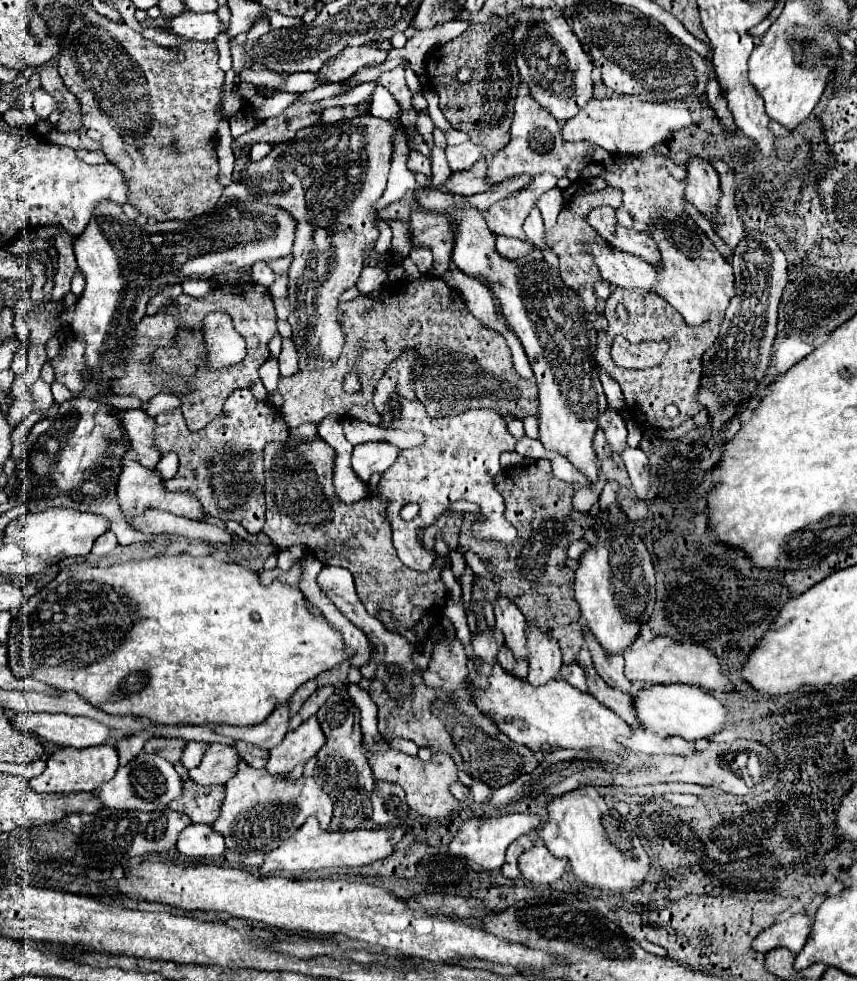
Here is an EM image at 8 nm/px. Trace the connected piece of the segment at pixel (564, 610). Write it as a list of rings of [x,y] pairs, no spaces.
[[[549,459],[503,469],[499,477],[495,477],[495,485],[505,499],[505,519],[517,529],[517,539],[511,549],[499,549],[499,545],[483,545],[483,541],[475,541],[471,537],[471,523],[475,519],[473,513],[463,515],[457,551],[461,555],[465,555],[465,551],[477,553],[495,575],[495,579],[491,579],[491,595],[487,599],[483,599],[483,595],[479,595],[479,591],[473,587],[473,613],[479,621],[479,613],[483,613],[485,603],[495,605],[499,595],[509,597],[527,621],[535,623],[541,633],[547,633],[561,645],[563,663],[571,665],[575,663],[579,649],[585,645],[585,639],[579,625],[579,605],[575,605],[573,599],[575,573],[565,565],[567,547],[573,541],[583,539],[585,531],[595,529],[597,519],[591,513],[573,509],[571,499],[579,489],[579,483],[567,483],[553,477]]]

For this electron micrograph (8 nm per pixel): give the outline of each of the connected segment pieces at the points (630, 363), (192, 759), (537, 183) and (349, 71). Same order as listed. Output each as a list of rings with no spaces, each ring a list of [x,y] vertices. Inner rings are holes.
[[[615,339],[611,347],[611,357],[615,365],[623,369],[645,369],[659,365],[667,353],[669,345],[663,341],[647,341],[647,343],[629,343],[625,339]]]
[[[189,741],[189,743],[185,745],[185,749],[183,749],[183,755],[181,755],[181,763],[183,763],[183,767],[185,767],[185,769],[193,769],[193,767],[197,767],[207,747],[209,747],[209,745],[205,745],[205,743]]]
[[[551,173],[533,177],[531,185],[527,185],[521,193],[501,199],[493,207],[487,209],[485,221],[487,221],[489,229],[496,236],[519,237],[525,241],[525,233],[523,233],[521,225],[523,225],[527,213],[535,205],[537,197],[541,197],[545,191],[553,189],[555,185],[557,185],[557,177]]]
[[[367,45],[363,47],[351,47],[343,49],[341,55],[335,55],[325,67],[319,71],[323,83],[333,83],[341,79],[349,79],[357,69],[371,65],[371,63],[385,63],[387,51],[381,49],[371,49]]]

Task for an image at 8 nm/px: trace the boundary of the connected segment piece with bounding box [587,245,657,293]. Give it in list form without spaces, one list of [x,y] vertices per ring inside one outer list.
[[[587,245],[587,249],[595,257],[601,277],[611,285],[655,293],[657,271],[655,267],[647,265],[643,259],[601,245]]]

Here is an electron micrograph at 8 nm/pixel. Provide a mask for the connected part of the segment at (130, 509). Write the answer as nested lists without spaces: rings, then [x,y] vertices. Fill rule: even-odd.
[[[123,459],[123,473],[119,475],[119,481],[117,481],[117,501],[119,501],[125,517],[139,517],[149,509],[161,509],[161,511],[169,511],[173,515],[187,517],[191,521],[207,521],[203,505],[199,503],[199,499],[193,493],[167,491],[163,487],[161,475],[155,469],[149,469],[149,467],[141,465],[137,461],[131,461],[131,459]]]

